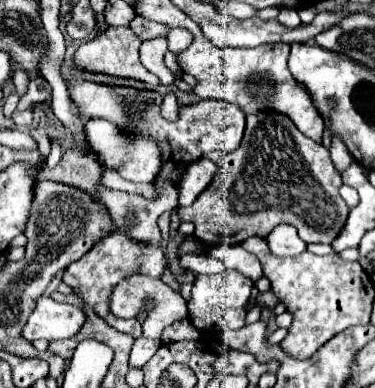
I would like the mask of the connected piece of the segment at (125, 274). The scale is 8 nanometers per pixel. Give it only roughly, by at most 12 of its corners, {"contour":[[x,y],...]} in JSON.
{"contour":[[125,230],[105,234],[63,282],[118,331],[137,339],[141,322],[109,310],[131,274],[161,278],[165,256]]}

